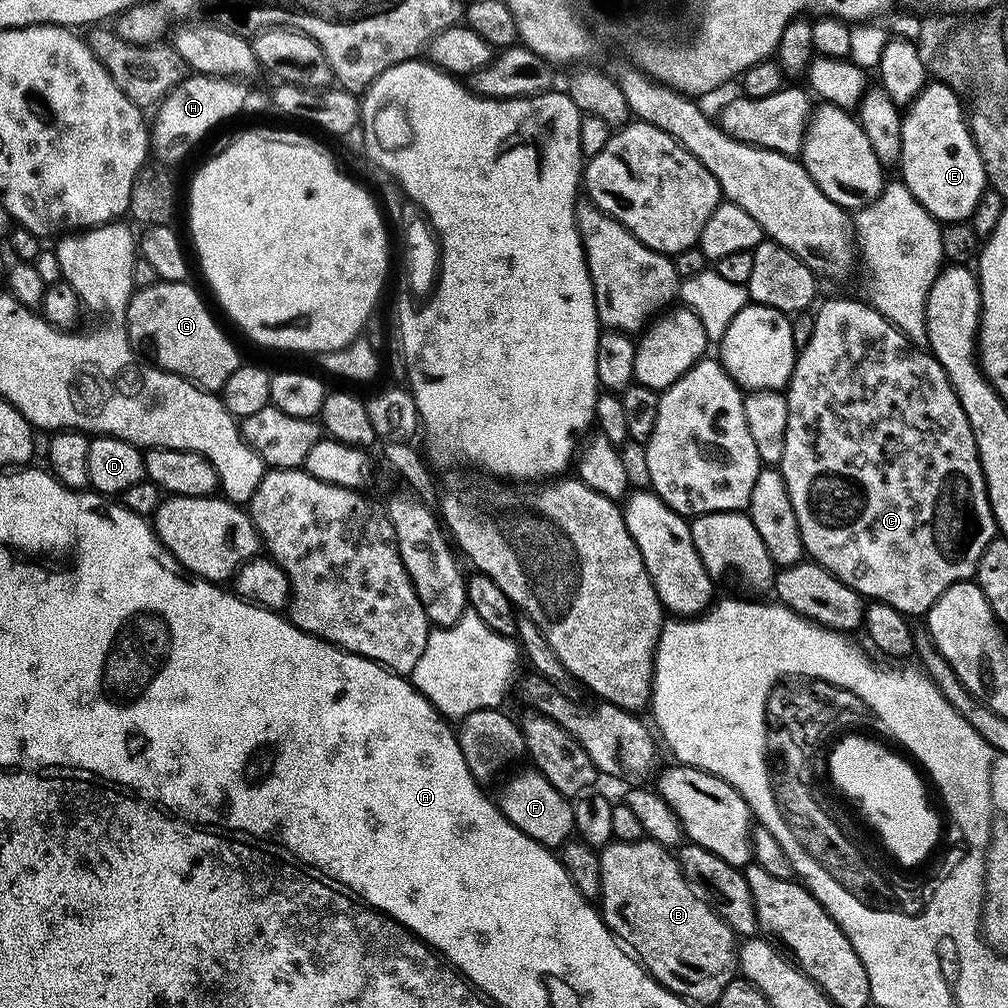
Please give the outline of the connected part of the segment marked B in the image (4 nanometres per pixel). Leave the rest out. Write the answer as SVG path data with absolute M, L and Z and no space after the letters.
M613 839L612 843L605 848L599 849L600 853L600 873L602 874L602 890L598 901L598 911L604 918L604 925L615 934L617 940L640 961L640 964L663 988L670 990L676 996L683 996L685 1000L691 1000L693 1005L708 1004L715 1005L717 998L726 990L726 986L738 976L738 937L728 923L716 913L715 908L692 887L692 883L684 876L684 871L680 869L679 859L672 856L667 847L650 839L622 841Z

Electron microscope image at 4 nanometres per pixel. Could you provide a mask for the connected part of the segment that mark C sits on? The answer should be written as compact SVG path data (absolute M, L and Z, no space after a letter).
M828 300L822 304L815 309L817 312L812 320L812 333L799 349L792 379L786 389L786 450L782 450L778 465L786 482L786 490L790 494L790 502L794 506L794 514L798 518L798 530L802 530L804 551L817 564L830 570L830 574L846 582L846 586L850 586L869 601L886 602L909 618L923 617L946 589L975 577L976 567L986 546L998 536L972 427L958 402L952 383L944 373L944 367L937 362L931 351L917 348L877 308L872 307L871 303L864 301L863 304L860 300Z

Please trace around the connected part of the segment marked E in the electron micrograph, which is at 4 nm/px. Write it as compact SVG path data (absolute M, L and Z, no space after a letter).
M929 82L929 84L927 86L925 86L922 91L918 94L918 98L916 99L916 101L914 101L914 103L909 104L906 111L903 113L903 118L904 118L904 125L902 126L902 154L900 155L900 163L898 165L898 172L901 172L902 175L902 183L904 183L904 185L906 185L906 187L908 187L908 189L910 190L910 194L914 194L914 198L918 198L918 202L920 203L920 205L922 205L922 207L933 216L933 218L935 218L935 220L937 220L937 222L947 222L950 220L968 220L969 217L971 217L973 210L976 209L976 207L978 206L978 202L980 201L980 199L982 198L982 194L984 193L984 191L986 190L986 177L984 174L984 163L982 162L982 158L980 157L980 152L978 149L976 149L976 144L972 141L972 130L969 124L969 121L966 119L966 112L965 112L965 116L964 116L964 108L962 105L960 105L960 100L959 98L961 98L958 95L958 92L951 88L951 86L949 86L948 84L943 84L943 83L939 83L939 82Z

